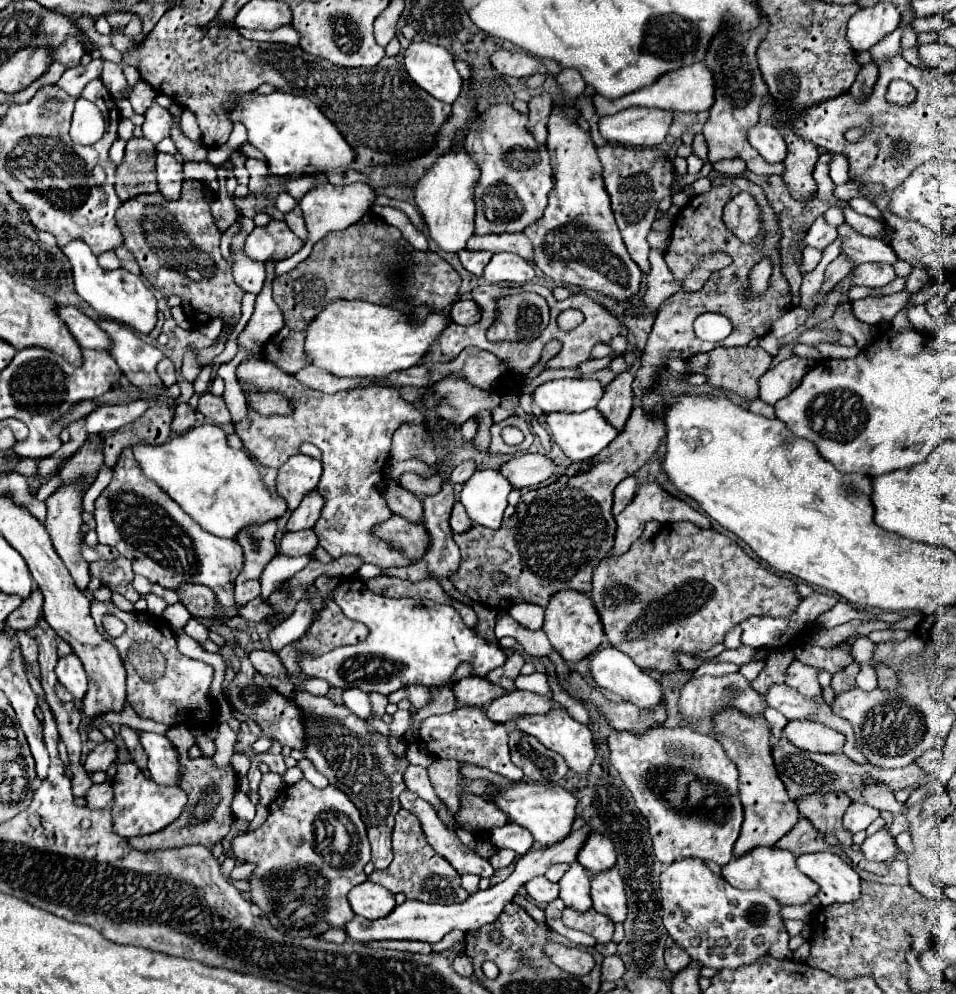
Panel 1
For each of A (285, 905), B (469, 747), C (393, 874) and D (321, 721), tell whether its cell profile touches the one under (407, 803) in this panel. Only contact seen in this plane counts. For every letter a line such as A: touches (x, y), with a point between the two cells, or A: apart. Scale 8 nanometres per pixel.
A: apart
B: apart
C: touches (429, 843)
D: touches (398, 798)

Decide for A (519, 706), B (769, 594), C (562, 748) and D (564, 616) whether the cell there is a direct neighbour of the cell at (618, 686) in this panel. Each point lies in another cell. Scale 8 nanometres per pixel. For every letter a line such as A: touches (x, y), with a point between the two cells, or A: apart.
A: apart
B: touches (627, 655)
C: apart
D: touches (594, 649)

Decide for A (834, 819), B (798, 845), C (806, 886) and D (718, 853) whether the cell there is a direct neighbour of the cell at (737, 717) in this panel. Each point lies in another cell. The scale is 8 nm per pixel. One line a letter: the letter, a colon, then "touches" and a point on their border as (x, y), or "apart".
A: touches (797, 809)
B: touches (788, 831)
C: touches (755, 847)
D: touches (737, 788)

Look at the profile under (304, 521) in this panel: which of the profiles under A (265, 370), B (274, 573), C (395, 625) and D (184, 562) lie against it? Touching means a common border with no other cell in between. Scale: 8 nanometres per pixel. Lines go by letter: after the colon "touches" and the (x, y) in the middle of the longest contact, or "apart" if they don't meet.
A: touches (321, 508)
B: apart
C: apart
D: apart

